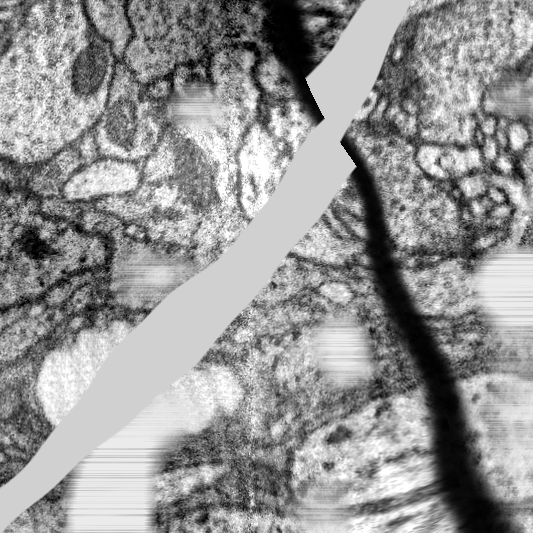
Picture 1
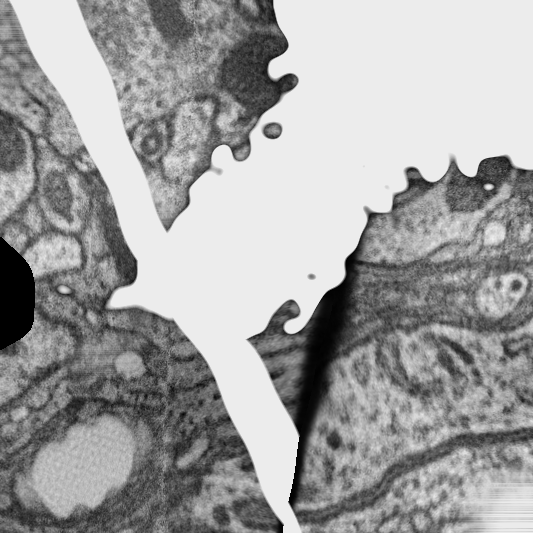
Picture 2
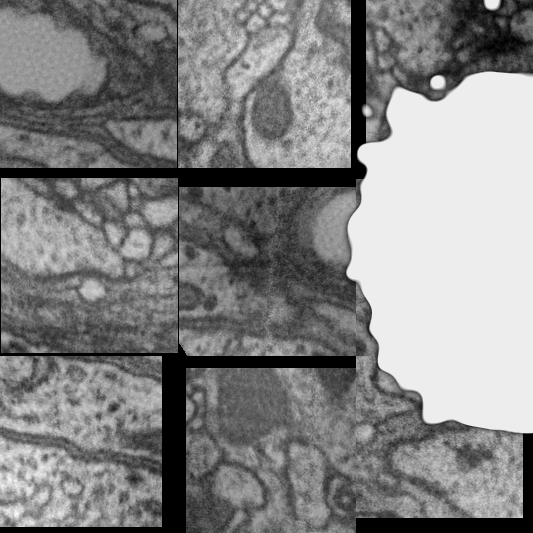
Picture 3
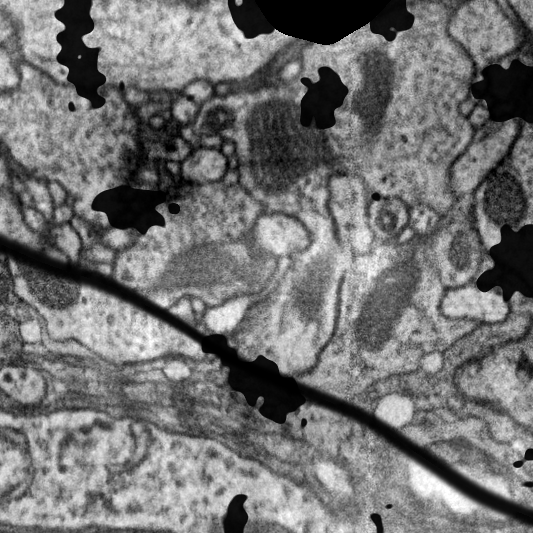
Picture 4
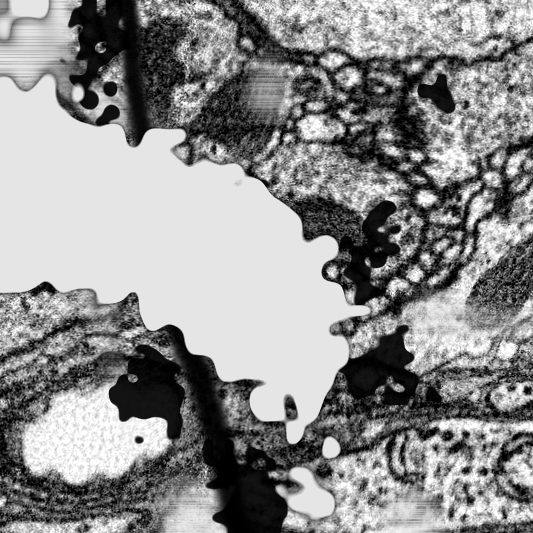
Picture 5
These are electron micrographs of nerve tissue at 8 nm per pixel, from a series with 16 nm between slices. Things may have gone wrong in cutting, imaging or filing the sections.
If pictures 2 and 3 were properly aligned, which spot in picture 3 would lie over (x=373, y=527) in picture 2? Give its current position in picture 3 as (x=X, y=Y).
(x=86, y=483)

